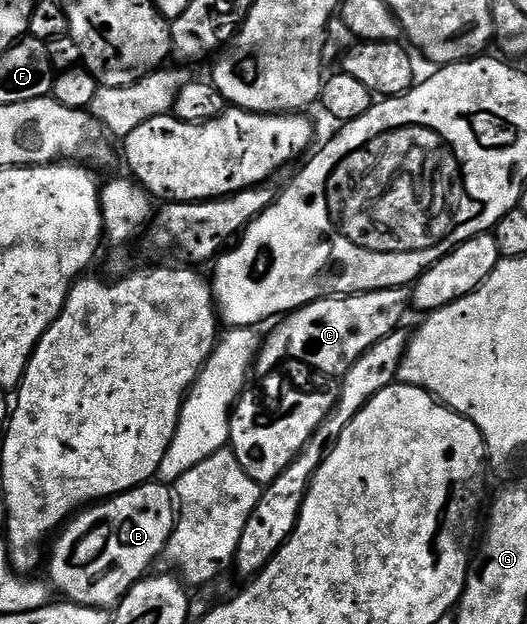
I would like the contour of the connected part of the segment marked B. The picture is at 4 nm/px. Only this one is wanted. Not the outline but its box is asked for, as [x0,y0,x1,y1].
[49,481,176,608]

